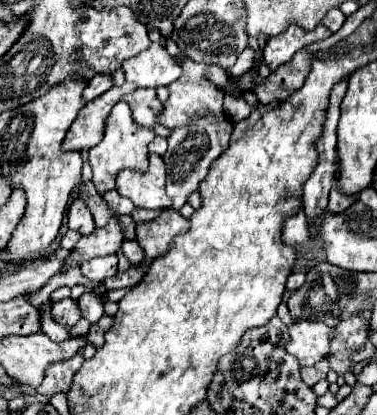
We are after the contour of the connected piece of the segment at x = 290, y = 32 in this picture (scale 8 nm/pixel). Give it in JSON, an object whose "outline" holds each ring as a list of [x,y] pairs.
{"outline":[[[291,25],[285,33],[267,39],[267,45],[263,49],[263,59],[269,65],[269,69],[275,71],[279,65],[287,63],[299,49],[303,49],[313,41],[327,39],[329,35],[331,31],[325,25],[317,25],[313,31],[305,31],[299,25]]]}

